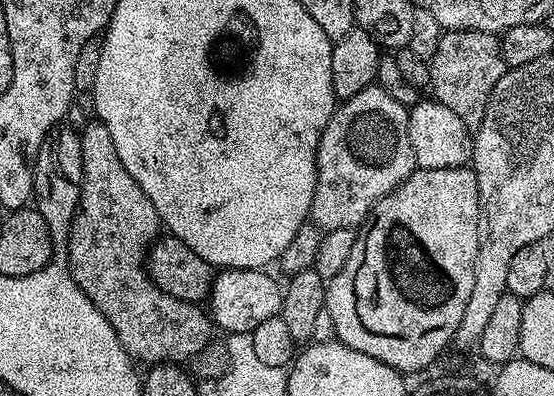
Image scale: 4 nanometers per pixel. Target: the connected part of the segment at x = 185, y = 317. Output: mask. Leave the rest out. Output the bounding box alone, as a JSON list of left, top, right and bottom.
[68,119,213,366]

